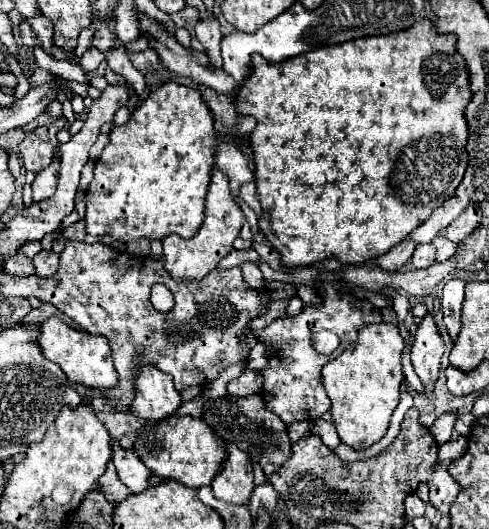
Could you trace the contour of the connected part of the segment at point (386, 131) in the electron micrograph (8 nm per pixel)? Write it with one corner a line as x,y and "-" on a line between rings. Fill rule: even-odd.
419,19
409,29
403,29
401,33
387,33
377,37
363,37
345,41
341,45
327,45
313,49
309,53
285,59
277,65
269,65
265,57
253,55
251,57
251,75
247,81
241,83
237,91
237,111
243,115
251,115
257,119
257,127
251,133
251,147
255,153
255,181
259,191
259,201
263,215
259,217
261,233
267,237
267,241
281,253
281,263
289,267
307,267
313,263
319,263
327,257
337,257
345,265
355,263
367,263
373,257
379,257
381,253
389,251
393,245
403,241
433,209
443,205
449,197
453,197
457,185
461,183
461,177
467,169
469,155
467,155
467,121
465,121
465,107
471,97
469,89
469,71
465,65
465,59
457,53
457,37
453,35
441,35
437,29
433,29
431,19

